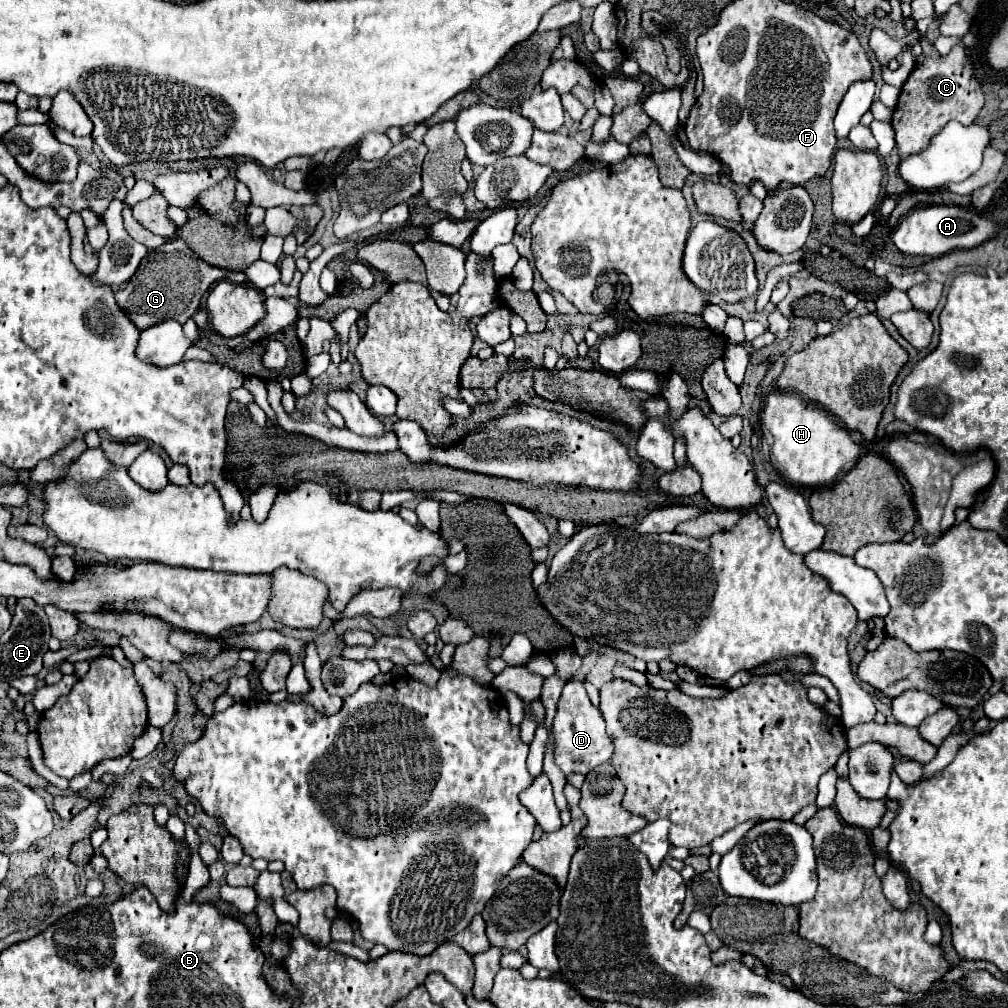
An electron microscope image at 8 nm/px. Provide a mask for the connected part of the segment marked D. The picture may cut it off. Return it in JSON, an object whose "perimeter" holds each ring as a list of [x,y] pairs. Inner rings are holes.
{"perimeter":[[[568,680],[568,684],[562,690],[552,734],[554,734],[554,744],[556,744],[554,758],[566,776],[572,772],[588,774],[592,768],[596,768],[602,762],[612,758],[614,748],[612,748],[610,738],[604,732],[604,718],[602,718],[600,710],[590,704],[584,684],[578,680]]]}

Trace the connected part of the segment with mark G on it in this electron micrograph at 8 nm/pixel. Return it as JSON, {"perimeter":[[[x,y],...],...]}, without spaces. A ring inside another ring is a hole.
{"perimeter":[[[170,240],[160,248],[148,252],[136,276],[132,276],[132,280],[124,290],[116,292],[116,300],[128,312],[128,316],[136,322],[136,326],[142,330],[154,324],[160,324],[168,318],[180,320],[184,324],[190,316],[194,316],[200,310],[200,302],[204,294],[210,290],[210,286],[214,282],[220,282],[222,278],[236,284],[248,282],[244,274],[210,266],[204,260],[200,260],[184,242]]]}

